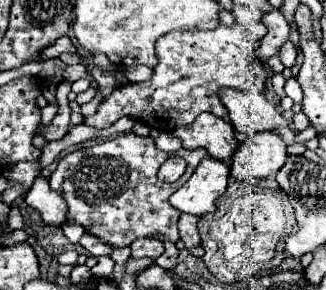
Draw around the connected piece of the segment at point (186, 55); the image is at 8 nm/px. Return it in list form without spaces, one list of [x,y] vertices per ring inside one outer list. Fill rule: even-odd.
[[[234,24],[234,26],[218,26],[214,30],[196,30],[196,32],[170,32],[168,36],[162,36],[156,42],[156,54],[158,54],[158,64],[154,66],[154,74],[146,82],[128,82],[124,86],[118,86],[96,110],[94,116],[88,116],[84,124],[94,126],[94,128],[108,128],[122,116],[136,118],[144,124],[152,124],[152,128],[162,130],[162,132],[172,132],[176,126],[188,126],[192,120],[202,114],[210,112],[218,118],[224,118],[226,108],[218,98],[218,92],[222,88],[238,88],[246,92],[264,92],[264,82],[266,82],[266,70],[256,56],[258,40],[250,38],[244,26]]]

